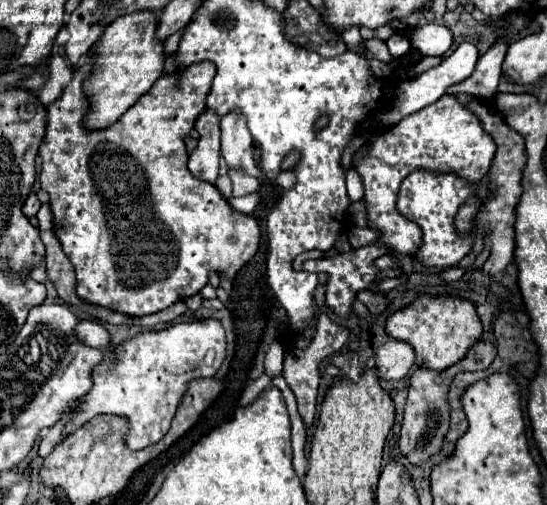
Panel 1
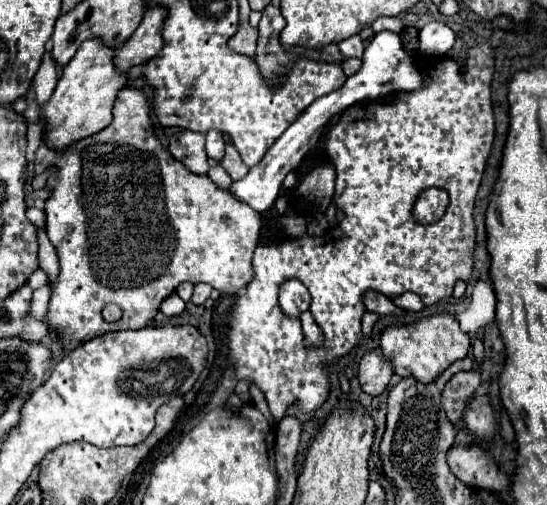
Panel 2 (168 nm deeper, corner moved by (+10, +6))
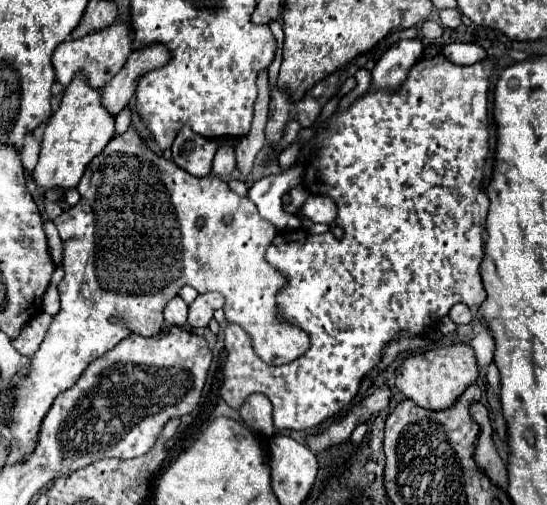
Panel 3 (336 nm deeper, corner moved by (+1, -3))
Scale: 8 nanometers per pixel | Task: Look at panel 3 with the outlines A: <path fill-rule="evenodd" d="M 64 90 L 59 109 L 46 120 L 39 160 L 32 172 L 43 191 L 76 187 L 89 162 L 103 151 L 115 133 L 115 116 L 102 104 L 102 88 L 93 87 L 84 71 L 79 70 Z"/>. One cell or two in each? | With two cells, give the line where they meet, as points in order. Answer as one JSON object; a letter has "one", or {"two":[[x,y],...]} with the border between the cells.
{"A":"one"}

